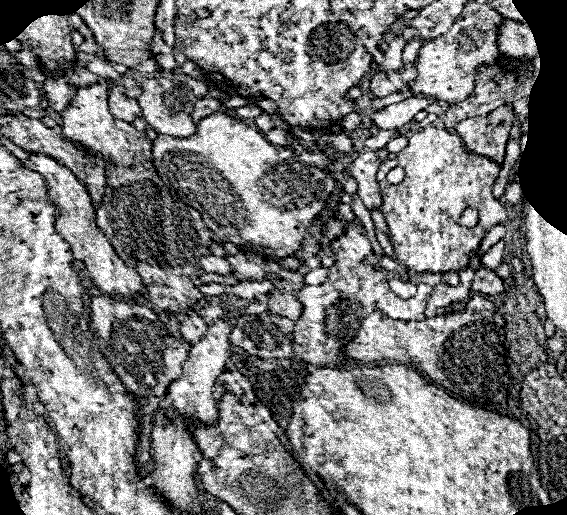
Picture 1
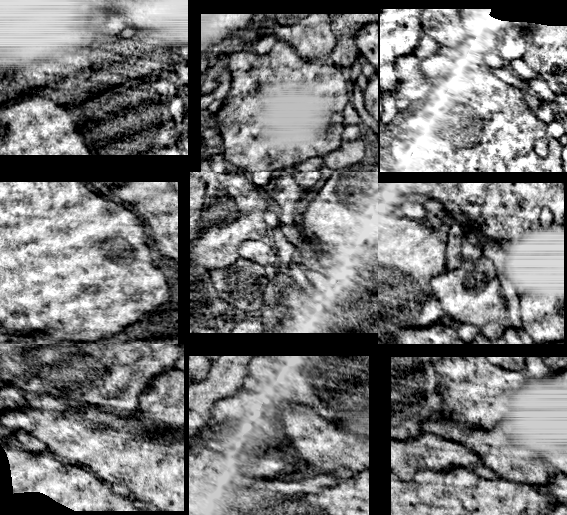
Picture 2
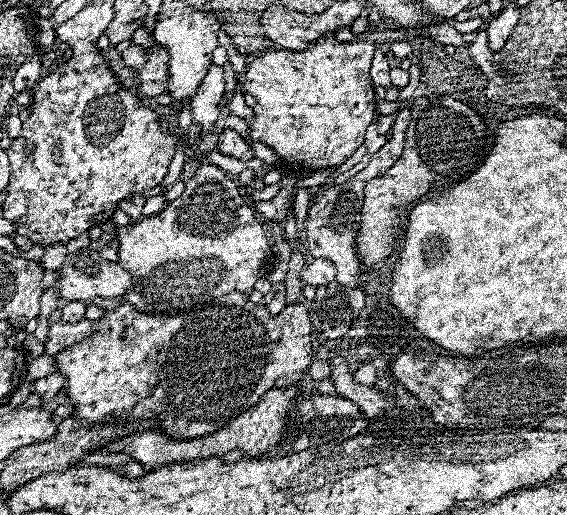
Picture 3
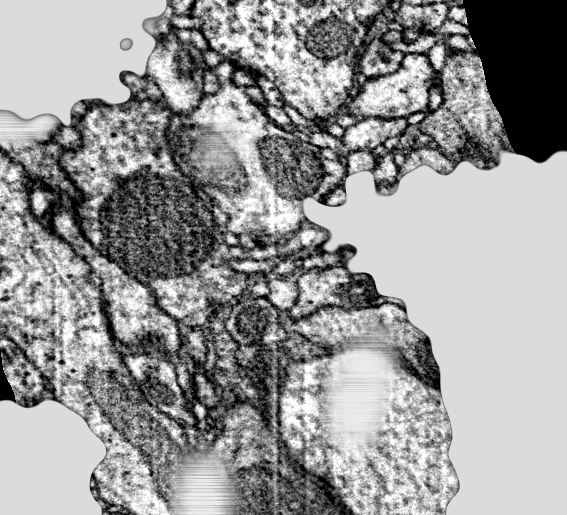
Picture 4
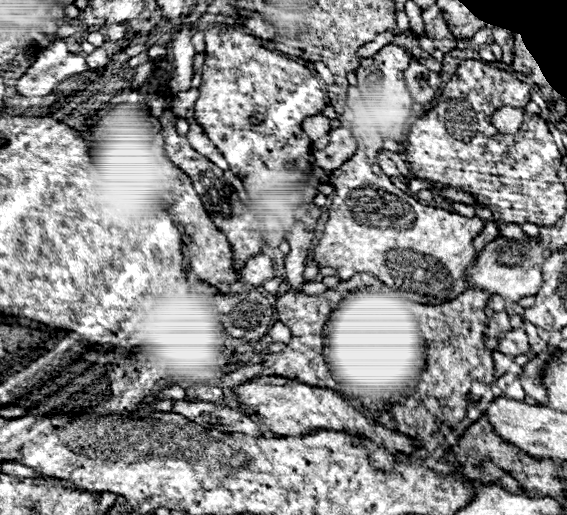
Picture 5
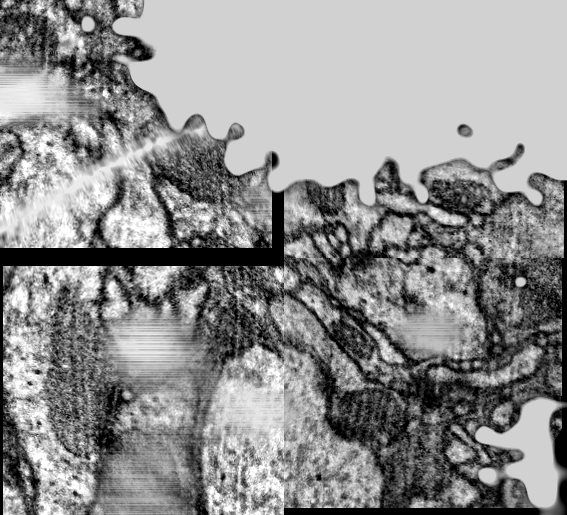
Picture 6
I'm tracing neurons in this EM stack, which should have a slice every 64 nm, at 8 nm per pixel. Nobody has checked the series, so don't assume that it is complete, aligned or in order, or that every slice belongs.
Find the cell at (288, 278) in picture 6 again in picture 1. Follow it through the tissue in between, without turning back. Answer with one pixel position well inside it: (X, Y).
(288, 307)

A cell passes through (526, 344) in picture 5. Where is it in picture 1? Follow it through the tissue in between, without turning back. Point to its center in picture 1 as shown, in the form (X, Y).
(121, 108)

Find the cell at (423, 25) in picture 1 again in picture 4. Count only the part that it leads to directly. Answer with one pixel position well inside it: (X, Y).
(423, 19)

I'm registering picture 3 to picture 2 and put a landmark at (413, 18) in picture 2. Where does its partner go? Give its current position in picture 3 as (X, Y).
(158, 9)

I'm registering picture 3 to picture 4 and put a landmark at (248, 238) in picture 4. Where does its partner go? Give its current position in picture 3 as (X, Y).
(259, 280)

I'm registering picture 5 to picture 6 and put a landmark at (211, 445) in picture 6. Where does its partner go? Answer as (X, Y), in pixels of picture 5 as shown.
(112, 331)

